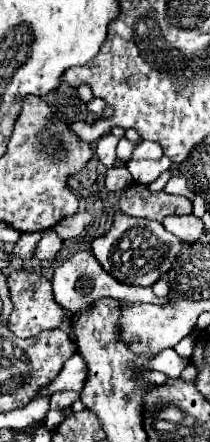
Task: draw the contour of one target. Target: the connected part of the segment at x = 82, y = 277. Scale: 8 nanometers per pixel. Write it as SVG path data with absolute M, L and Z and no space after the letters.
M76 252L70 260L66 260L60 268L54 270L54 298L56 302L68 312L70 318L76 318L78 314L90 310L94 306L94 302L98 302L100 298L116 298L118 302L130 304L132 302L150 302L150 304L170 304L170 298L158 298L152 288L140 288L140 286L124 286L120 282L116 282L92 256L92 252Z

